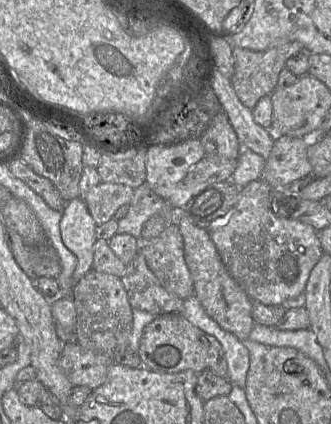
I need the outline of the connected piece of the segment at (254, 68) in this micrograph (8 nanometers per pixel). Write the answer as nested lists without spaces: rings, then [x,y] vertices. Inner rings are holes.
[[[293,41],[270,46],[263,51],[252,51],[233,46],[234,74],[231,82],[243,105],[252,110],[262,97],[271,95],[276,89],[278,76],[285,67],[287,59],[302,51],[304,51],[303,45]]]

